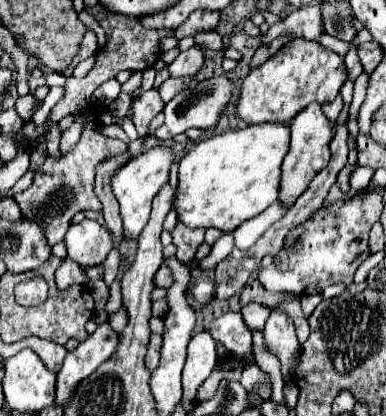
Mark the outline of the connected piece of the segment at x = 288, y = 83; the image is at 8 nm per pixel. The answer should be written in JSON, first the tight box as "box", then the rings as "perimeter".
{"box":[238,37,346,125],"perimeter":[[[302,37],[292,39],[282,45],[276,55],[246,75],[238,101],[238,115],[250,125],[268,121],[290,123],[292,117],[296,117],[310,103],[332,101],[346,79],[346,63],[338,53],[322,47],[318,41],[308,41]]]}

